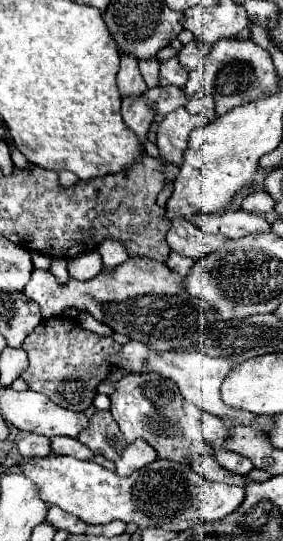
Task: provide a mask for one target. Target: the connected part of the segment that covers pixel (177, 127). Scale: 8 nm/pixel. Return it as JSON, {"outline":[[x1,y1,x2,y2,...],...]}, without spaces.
{"outline":[[177,108,171,114,167,114,157,128,157,148,161,152,161,158,181,166,191,130,205,124,205,116,193,116,185,108]]}

